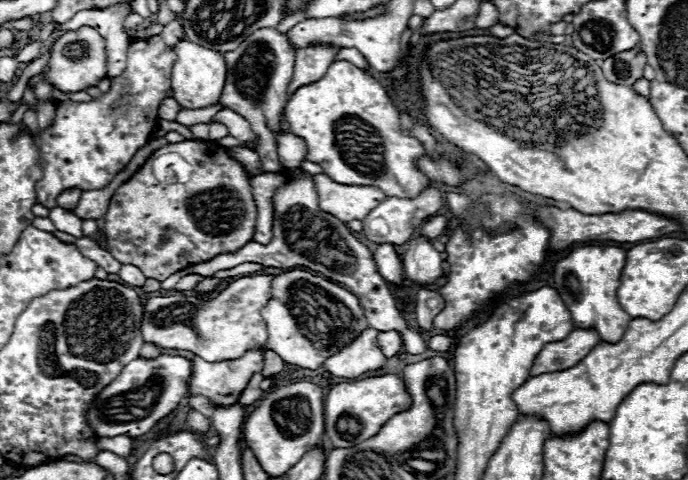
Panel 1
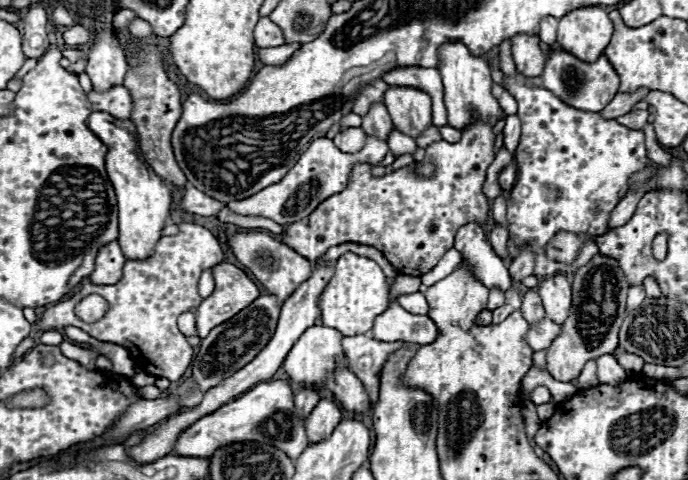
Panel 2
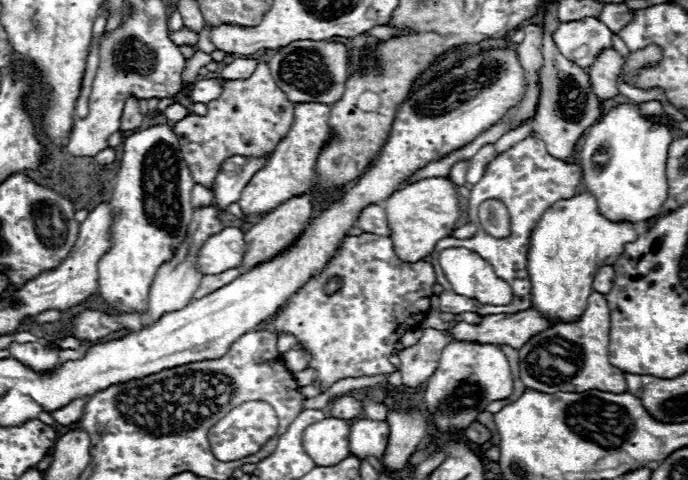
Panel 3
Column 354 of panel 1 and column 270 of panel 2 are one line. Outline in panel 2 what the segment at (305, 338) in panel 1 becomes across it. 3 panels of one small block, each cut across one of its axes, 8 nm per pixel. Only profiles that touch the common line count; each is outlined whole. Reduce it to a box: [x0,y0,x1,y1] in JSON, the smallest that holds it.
[192,296,280,392]

